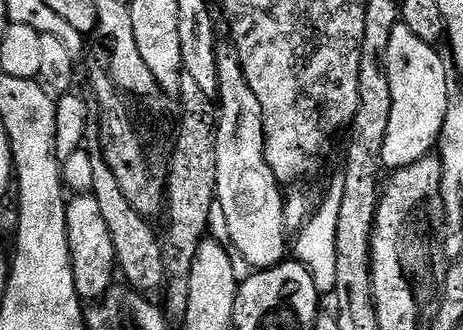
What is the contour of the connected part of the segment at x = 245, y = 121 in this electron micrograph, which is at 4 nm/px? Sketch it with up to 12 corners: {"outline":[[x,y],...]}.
{"outline":[[218,47],[216,206],[255,271],[287,257],[260,102]]}

